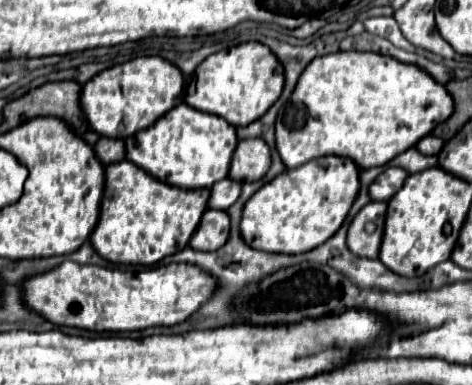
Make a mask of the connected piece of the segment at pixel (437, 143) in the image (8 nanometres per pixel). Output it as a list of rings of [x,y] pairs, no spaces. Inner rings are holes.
[[[425,136],[419,140],[419,144],[415,144],[415,148],[421,152],[421,154],[439,154],[439,150],[443,148],[443,140],[437,138],[437,136]]]

